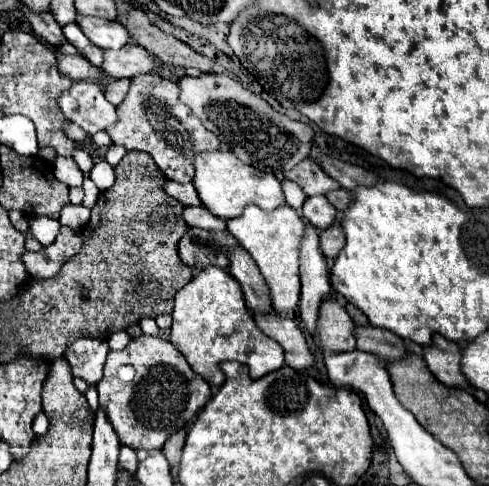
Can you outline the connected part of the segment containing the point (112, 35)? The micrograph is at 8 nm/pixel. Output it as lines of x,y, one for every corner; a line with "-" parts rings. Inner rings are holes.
77,16
77,24
83,30
83,34
99,48
121,48
127,44
129,34
119,22
93,18
93,16

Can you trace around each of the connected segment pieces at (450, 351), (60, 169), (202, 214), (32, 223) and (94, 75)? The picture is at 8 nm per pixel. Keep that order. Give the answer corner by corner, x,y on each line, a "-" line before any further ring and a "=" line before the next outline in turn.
433,334
433,342
423,348
423,360
439,382
453,388
469,388
461,374
461,348
457,342
451,342
441,334
=
57,156
53,170
55,170
53,174
57,176
57,180
61,180
67,186
81,186
81,182
83,182
83,172
79,170
79,166
75,164
73,158
=
185,206
183,208
183,220
195,228
225,230
225,220
213,216
205,206
=
31,216
29,218
29,232
43,244
43,246
49,246
53,244
53,240
57,238
59,234
59,220
53,220
49,216
=
57,52
57,68
63,72
63,76
75,82
77,80
99,80
103,74
99,68
95,68
83,56
77,56
77,54

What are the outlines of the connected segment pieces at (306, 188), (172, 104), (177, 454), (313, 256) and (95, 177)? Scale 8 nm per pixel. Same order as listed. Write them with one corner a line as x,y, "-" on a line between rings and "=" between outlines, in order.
303,160
301,164
297,164
293,170
285,172
283,176
285,180
293,180
295,184
299,184
303,188
303,192
307,196
315,196
315,194
327,194
329,190
339,188
339,184
327,176
319,164
315,164
313,160
=
141,74
131,78
129,94
117,106
117,124
109,126
107,134
115,144
123,144
127,150
147,152
159,170
175,182
193,180
193,156
197,152
219,148
217,136
209,132
185,104
181,104
177,84
159,74
=
185,428
175,432
173,436
169,436
169,440
165,442
163,446
163,454
165,458
169,460
169,464
173,466
173,470
179,466
179,458
181,458
181,450
183,450
183,444
185,444
=
309,222
305,224
305,234
301,240
301,254
299,254
299,274
301,274
301,320
305,322
307,330
315,334
315,322
319,314
319,304
323,296
331,292
329,272
325,258
319,250
319,232
=
101,160
101,162
97,162
97,164
93,166
93,170
89,172
89,178
97,184
97,188
99,188
101,192
109,190
109,188
113,186
113,182
115,182
113,168
111,168
105,160

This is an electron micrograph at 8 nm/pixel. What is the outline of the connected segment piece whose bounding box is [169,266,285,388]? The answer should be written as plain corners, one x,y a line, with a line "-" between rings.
217,266
201,270
185,288
175,296
171,326
171,344
185,356
191,370
205,378
211,386
223,384
223,372
219,368
225,360
237,360
249,366
251,378
261,378
283,362
283,348
269,336
265,336
253,322
253,314
247,310
239,282

